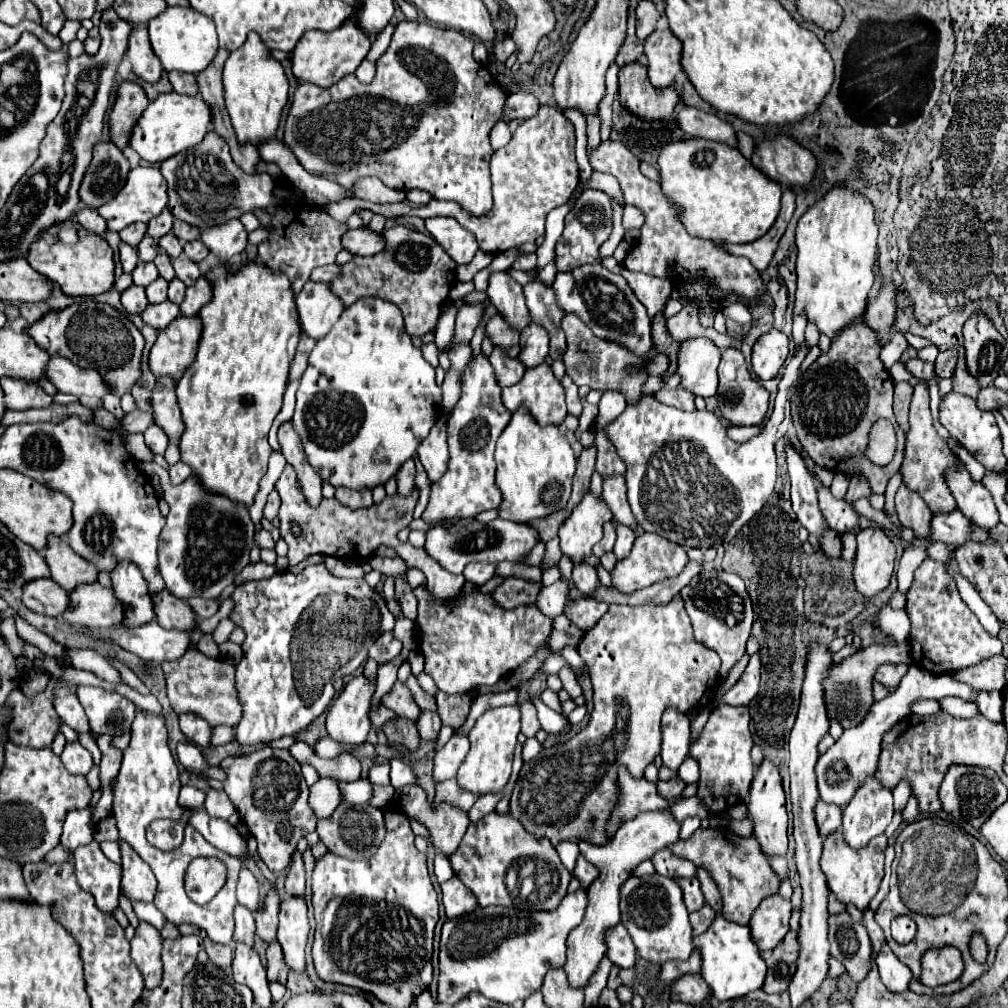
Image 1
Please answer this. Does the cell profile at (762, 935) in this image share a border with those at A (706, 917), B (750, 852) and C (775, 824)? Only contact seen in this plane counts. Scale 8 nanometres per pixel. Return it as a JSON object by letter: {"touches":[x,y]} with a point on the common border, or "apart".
{"A":"apart","B":{"touches":[759,904]},"C":"apart"}

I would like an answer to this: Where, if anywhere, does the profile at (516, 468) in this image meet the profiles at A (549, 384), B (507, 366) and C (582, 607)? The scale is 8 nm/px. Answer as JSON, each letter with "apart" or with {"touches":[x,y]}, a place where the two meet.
{"A":{"touches":[533,416]},"B":"apart","C":"apart"}

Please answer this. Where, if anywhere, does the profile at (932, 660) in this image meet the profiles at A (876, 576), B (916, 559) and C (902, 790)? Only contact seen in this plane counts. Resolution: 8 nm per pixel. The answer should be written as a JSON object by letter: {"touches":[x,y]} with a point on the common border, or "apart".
{"A":"apart","B":{"touches":[914,573]},"C":"apart"}

